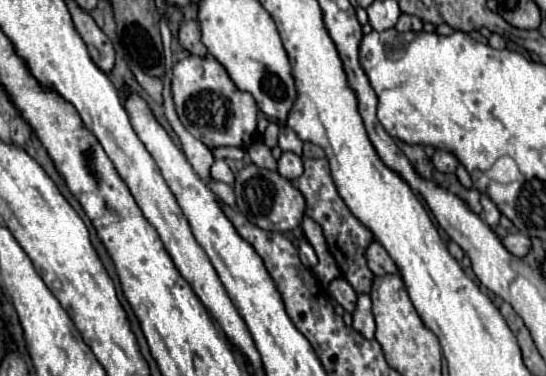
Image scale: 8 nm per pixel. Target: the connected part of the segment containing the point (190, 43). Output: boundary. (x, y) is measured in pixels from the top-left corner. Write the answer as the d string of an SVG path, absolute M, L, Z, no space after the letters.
M182 21L180 25L180 35L178 35L178 43L190 51L192 55L198 55L198 57L204 57L208 51L206 47L202 45L202 39L200 39L200 27L196 21Z

